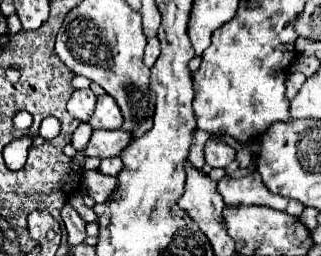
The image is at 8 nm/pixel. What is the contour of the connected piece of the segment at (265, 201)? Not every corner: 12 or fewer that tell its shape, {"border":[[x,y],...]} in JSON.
{"border":[[258,172],[222,178],[227,206],[268,206],[300,216],[304,206],[272,194]]}

